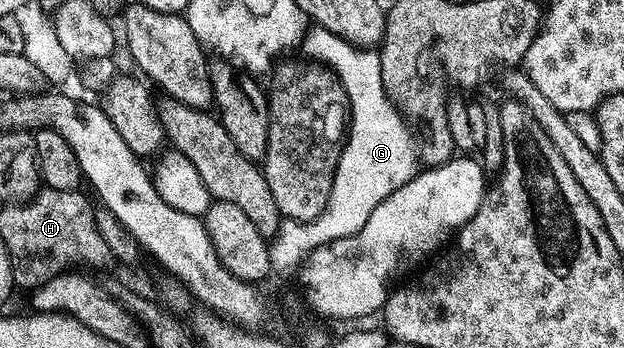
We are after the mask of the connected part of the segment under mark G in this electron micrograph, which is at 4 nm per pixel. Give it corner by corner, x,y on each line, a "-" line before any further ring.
317,24
311,25
311,27
311,30
307,29
305,31
300,46
310,46
309,59
313,54
322,54
322,60
323,58
330,58
330,63
334,62
332,69
334,73
346,74
346,80
342,83
342,87
346,89
347,86
350,86
350,89
346,91
350,101
348,107
348,133
344,139
338,166
334,170
334,183
332,184
332,192
328,196
328,207
331,211
338,210
341,206
366,206
367,211
374,210
389,194
396,192
408,180
408,173
406,174
407,123
404,121
398,107
390,101
386,94
386,86
380,76
381,62
378,59
378,54
370,58
370,55
374,53
374,50
370,48
360,48
358,53
354,54
359,47
353,46
351,42
347,42
342,46
345,40
336,35
330,38
333,32
328,28

